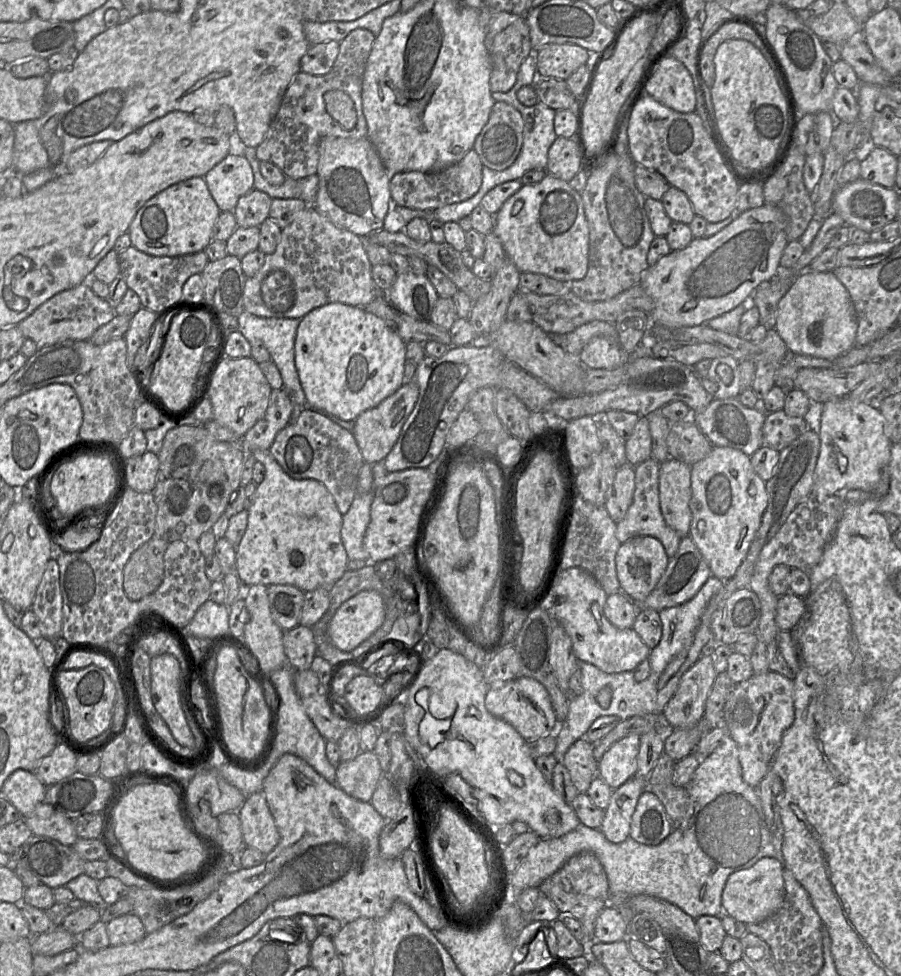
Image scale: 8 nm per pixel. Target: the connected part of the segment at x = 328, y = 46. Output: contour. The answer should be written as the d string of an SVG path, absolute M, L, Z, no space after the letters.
M329 41L317 45L311 45L306 54L301 58L302 72L313 76L328 74L338 56L340 43Z

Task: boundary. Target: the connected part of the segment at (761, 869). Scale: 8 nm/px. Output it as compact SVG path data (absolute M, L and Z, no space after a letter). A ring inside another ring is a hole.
M763 857L750 868L736 871L728 877L722 892L721 914L727 914L745 925L760 923L782 907L784 895L783 861Z

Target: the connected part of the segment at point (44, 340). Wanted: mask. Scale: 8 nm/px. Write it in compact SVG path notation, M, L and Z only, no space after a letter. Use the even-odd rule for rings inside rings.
M88 281L57 293L17 326L25 338L36 343L39 350L65 340L89 340L97 329L111 321L115 315L115 308L107 299L97 296Z

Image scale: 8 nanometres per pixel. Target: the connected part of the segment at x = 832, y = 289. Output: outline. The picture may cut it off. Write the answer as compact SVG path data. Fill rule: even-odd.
M833 271L798 274L778 304L775 329L793 354L835 361L856 345L857 327L850 294Z

